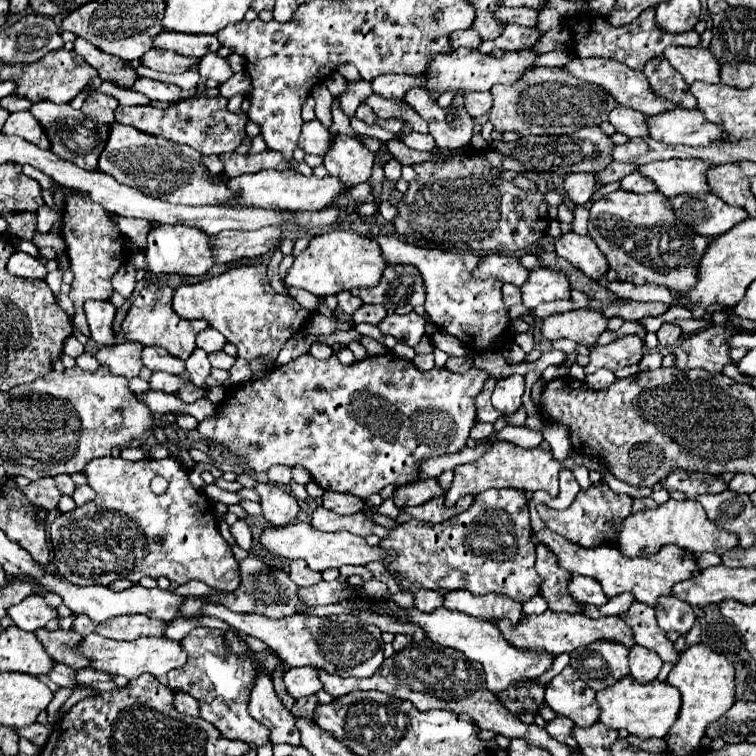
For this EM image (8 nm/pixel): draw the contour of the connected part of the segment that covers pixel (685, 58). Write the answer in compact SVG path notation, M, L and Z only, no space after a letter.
M667 47L663 57L683 75L689 85L693 81L719 83L719 63L711 57L709 49Z

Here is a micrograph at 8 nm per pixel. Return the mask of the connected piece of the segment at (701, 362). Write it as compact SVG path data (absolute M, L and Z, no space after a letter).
M713 313L713 325L709 329L687 337L673 349L677 357L675 365L679 369L701 367L709 373L721 373L723 365L731 363L729 349L725 345L725 337L731 333L735 333L735 329L727 325L727 313Z

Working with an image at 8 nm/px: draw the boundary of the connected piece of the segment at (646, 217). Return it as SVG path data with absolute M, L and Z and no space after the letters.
M617 189L595 201L589 209L589 235L607 257L609 267L619 273L621 281L635 285L657 283L675 291L687 291L695 285L695 269L709 243L709 239L689 233L689 227L675 219L667 199L659 191L635 195Z

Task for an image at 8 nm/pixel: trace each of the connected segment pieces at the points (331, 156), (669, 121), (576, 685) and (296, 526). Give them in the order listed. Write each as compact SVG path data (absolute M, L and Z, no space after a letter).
M337 135L333 147L323 159L323 165L331 177L337 177L347 189L351 189L369 179L373 159L375 155L355 137Z
M671 109L647 117L647 129L655 141L667 145L707 145L721 141L717 125L711 125L697 109Z
M571 665L565 667L557 677L553 677L553 681L547 683L547 687L545 687L545 703L555 713L559 713L563 717L569 717L579 727L593 725L599 719L599 705L595 703L595 691L585 681L579 679L577 671Z
M291 523L285 527L265 527L259 535L259 543L265 551L281 557L281 559L303 559L313 571L325 571L329 567L341 567L341 565L365 565L369 561L381 561L387 555L393 559L391 551L385 551L381 547L371 547L365 543L363 537L353 535L349 531L335 531L335 533L323 533L313 529L307 523Z

